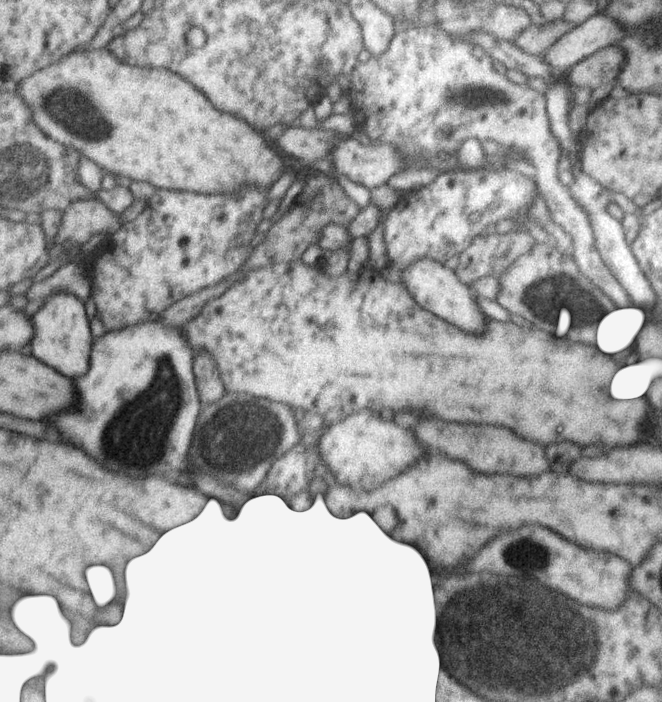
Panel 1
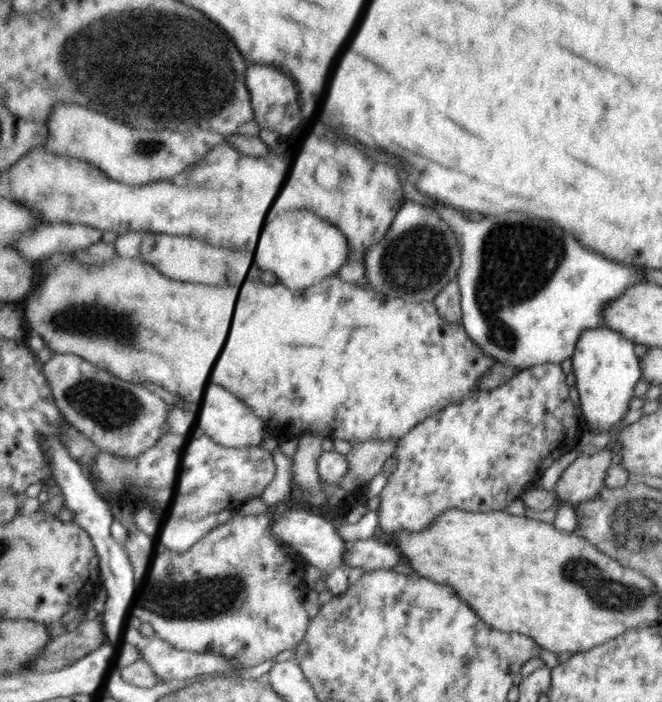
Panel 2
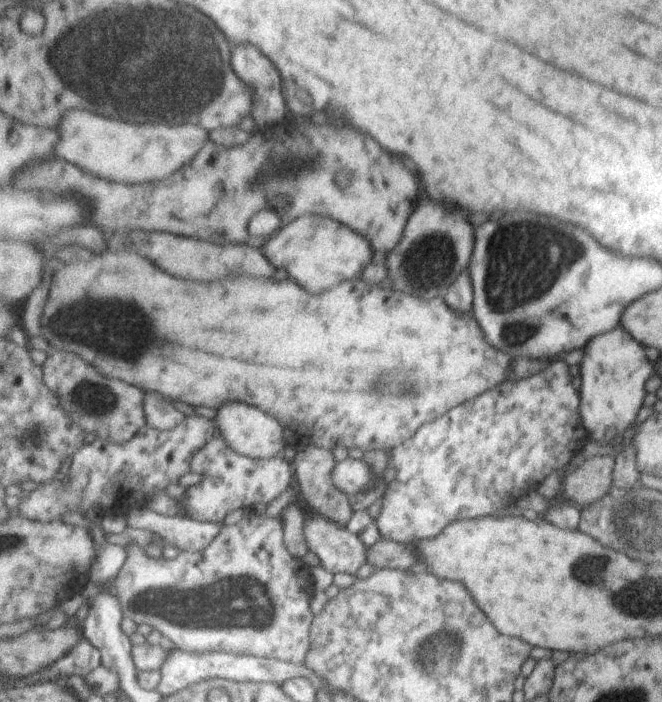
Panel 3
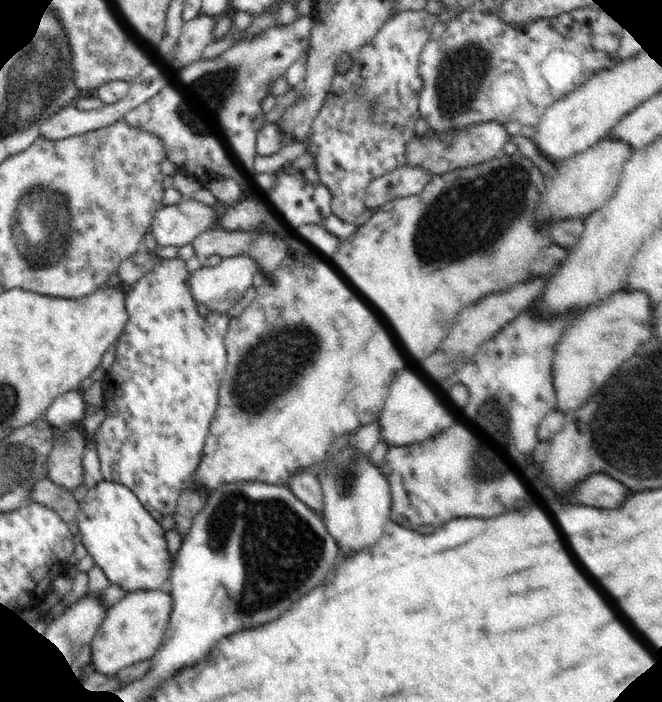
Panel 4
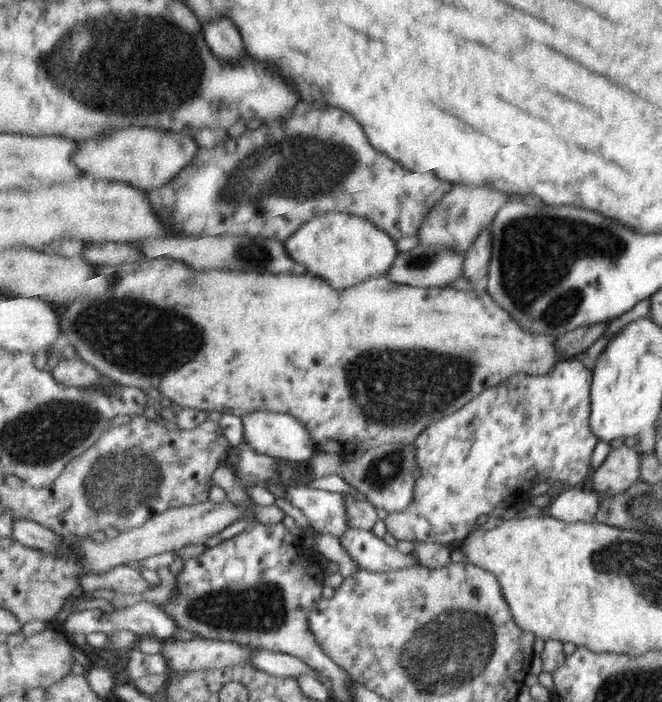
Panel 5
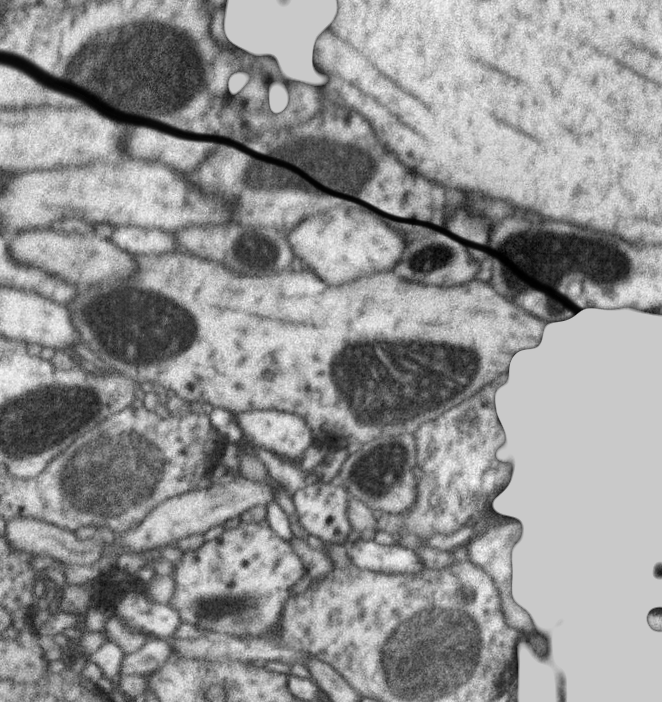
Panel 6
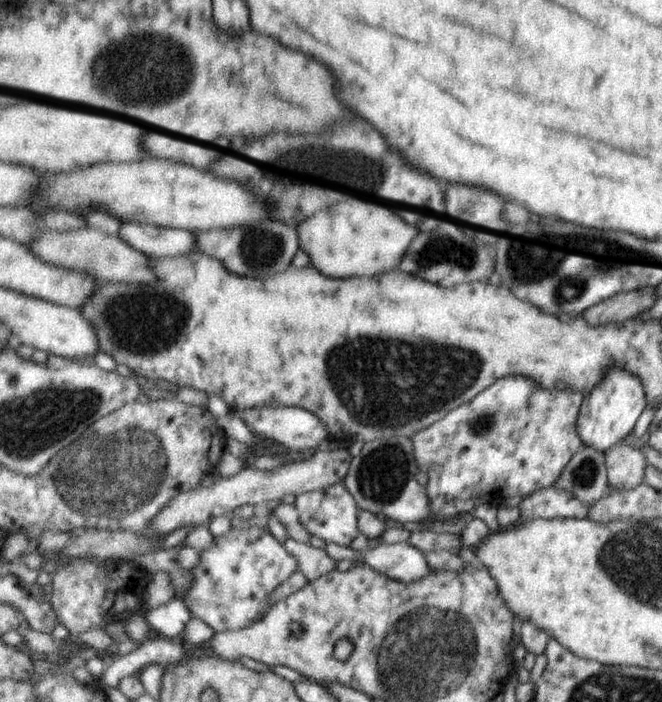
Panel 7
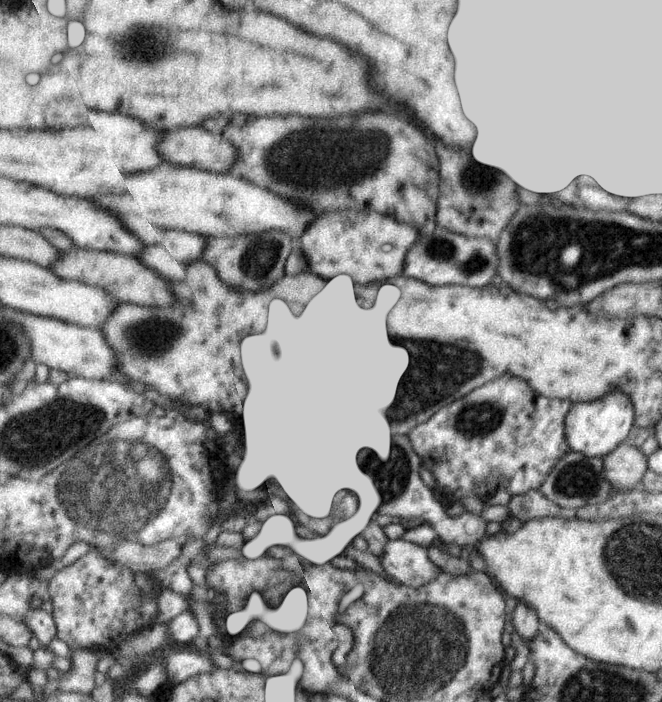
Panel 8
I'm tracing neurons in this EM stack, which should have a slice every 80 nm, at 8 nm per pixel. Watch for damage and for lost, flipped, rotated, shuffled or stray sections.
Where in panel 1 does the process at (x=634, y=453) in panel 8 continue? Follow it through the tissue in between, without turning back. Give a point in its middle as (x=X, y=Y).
(x=82, y=219)

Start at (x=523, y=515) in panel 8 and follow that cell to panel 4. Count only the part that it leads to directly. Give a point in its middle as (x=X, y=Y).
(x=68, y=407)

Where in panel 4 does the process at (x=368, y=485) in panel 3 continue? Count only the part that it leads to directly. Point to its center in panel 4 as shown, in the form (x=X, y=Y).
(x=218, y=289)

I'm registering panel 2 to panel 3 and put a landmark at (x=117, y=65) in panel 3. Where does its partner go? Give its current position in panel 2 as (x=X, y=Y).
(x=125, y=69)

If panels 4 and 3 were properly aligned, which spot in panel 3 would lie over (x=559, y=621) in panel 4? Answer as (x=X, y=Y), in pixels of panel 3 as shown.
(x=402, y=5)

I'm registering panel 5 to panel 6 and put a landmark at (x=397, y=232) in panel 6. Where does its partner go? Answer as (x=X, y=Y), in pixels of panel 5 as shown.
(x=401, y=236)

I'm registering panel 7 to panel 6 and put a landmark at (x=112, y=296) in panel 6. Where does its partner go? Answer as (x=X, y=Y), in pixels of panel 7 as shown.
(x=111, y=295)

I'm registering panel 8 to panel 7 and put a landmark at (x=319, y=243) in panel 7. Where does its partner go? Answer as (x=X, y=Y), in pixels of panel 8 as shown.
(x=312, y=247)

